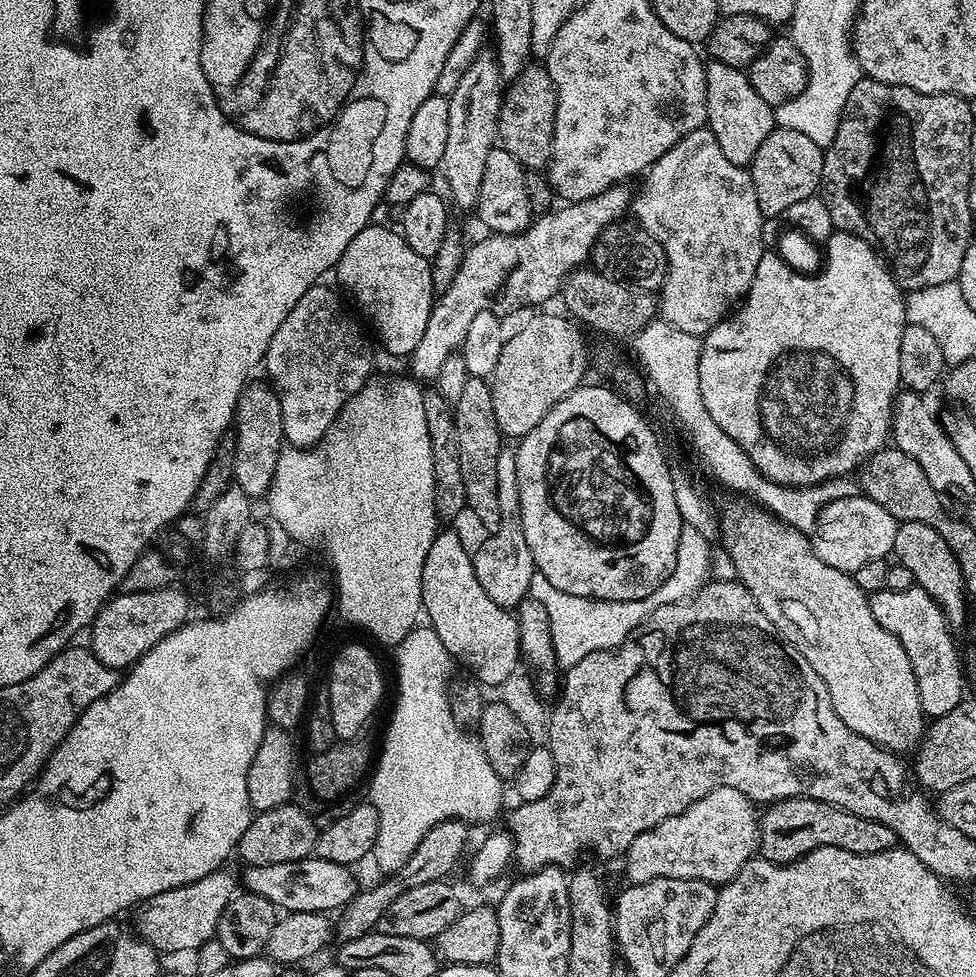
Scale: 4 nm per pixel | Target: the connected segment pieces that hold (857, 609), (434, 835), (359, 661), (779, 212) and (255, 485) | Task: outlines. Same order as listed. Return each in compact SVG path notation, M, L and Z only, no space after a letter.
M755 502L740 503L744 504L726 505L724 513L719 513L718 516L718 532L719 535L724 535L722 546L730 554L730 562L734 562L736 580L744 584L746 590L750 590L758 610L762 610L762 614L766 614L766 618L770 618L773 626L780 631L780 637L787 644L794 645L798 654L802 654L802 658L806 658L806 662L810 662L810 666L814 666L814 674L818 674L818 678L822 678L822 682L826 682L826 690L830 694L830 702L834 702L834 710L838 714L838 718L842 718L842 722L846 722L846 726L850 726L850 730L854 730L854 734L862 734L862 738L874 742L888 752L905 754L904 752L910 751L909 753L911 753L923 741L926 727L926 717L918 694L918 682L914 678L914 670L910 666L910 658L906 658L906 650L902 646L902 642L898 642L898 638L894 638L894 634L890 634L890 630L882 630L882 626L878 626L878 618L874 618L874 610L870 610L869 593L858 590L858 582L854 582L851 574L842 570L834 570L834 566L826 566L826 562L822 562L822 558L818 558L818 554L812 549L811 539L799 528L790 526L784 520L779 520L768 509L761 508Z
M443 820L434 826L426 834L426 838L422 838L422 842L418 842L418 850L414 850L414 854L410 854L410 858L406 858L406 866L395 869L391 873L389 880L384 880L381 884L376 884L373 888L357 891L356 897L346 905L345 908L339 909L338 917L334 924L334 932L341 941L350 938L362 938L362 934L373 931L378 922L378 918L382 918L382 914L386 910L386 906L390 906L390 902L394 902L394 898L398 898L398 894L402 894L406 890L414 890L414 886L422 886L425 882L434 882L451 877L451 872L455 870L456 863L460 860L460 855L464 852L464 847L468 844L468 828L469 825L462 820Z
M348 644L332 660L332 669L328 672L328 689L326 695L330 702L330 718L334 718L334 730L337 737L344 742L352 742L368 724L368 719L376 712L380 699L384 696L384 672L376 661L376 656L364 644Z
M773 128L770 135L762 141L762 146L758 146L750 165L754 194L758 194L758 206L764 217L783 217L790 206L797 205L802 199L817 195L824 162L824 149L818 147L811 138L806 138L806 134L801 134L799 130Z
M252 382L245 387L236 403L234 417L234 432L236 428L236 461L232 464L232 472L236 475L234 482L247 496L253 498L267 497L270 482L274 478L274 470L278 466L278 458L286 447L282 406L278 402L278 394L275 388L264 384Z

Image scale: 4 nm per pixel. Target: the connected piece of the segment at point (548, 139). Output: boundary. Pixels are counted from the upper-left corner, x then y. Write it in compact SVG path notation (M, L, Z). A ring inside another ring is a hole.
M529 63L516 80L507 85L500 117L496 123L499 147L505 148L526 170L547 169L552 161L554 122L556 121L556 84L550 78L547 67Z

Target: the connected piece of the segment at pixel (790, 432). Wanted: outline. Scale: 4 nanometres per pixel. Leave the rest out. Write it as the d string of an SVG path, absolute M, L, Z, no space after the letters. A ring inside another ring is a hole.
M849 232L831 233L826 241L826 259L823 261L822 270L816 272L815 275L804 275L800 272L792 270L790 265L777 255L775 251L765 251L764 257L758 262L758 270L754 270L754 282L750 286L748 295L744 297L742 303L731 314L724 317L718 322L718 326L714 326L708 333L702 337L700 345L700 357L698 358L698 390L702 394L702 402L706 402L706 410L710 410L710 418L714 418L714 422L718 422L718 426L725 434L730 434L730 438L734 438L734 442L738 442L741 450L750 458L750 462L754 462L754 466L764 475L767 480L773 480L775 484L786 484L789 488L811 488L820 486L823 480L832 480L835 476L848 476L857 471L861 464L866 463L868 459L879 452L881 448L889 443L892 434L892 404L896 400L896 393L901 391L902 385L899 378L899 350L901 349L902 332L905 326L904 319L904 301L905 293L896 284L896 278L886 267L883 260L876 255L875 250L866 242L862 242L862 238L858 238Z

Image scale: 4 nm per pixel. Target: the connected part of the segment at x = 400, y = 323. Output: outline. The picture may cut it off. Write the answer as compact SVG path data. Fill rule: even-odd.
M373 222L346 246L336 264L334 276L356 299L356 304L368 315L370 323L380 335L380 344L392 356L411 357L412 351L422 342L426 322L430 322L434 291L431 282L432 265L422 254L414 254L403 235L392 228L383 228Z

